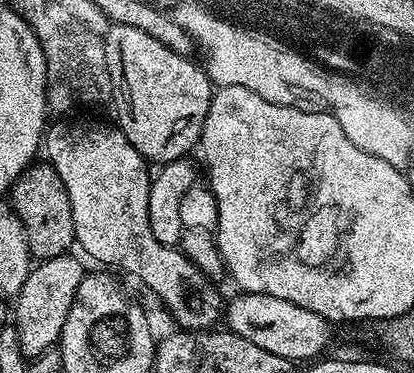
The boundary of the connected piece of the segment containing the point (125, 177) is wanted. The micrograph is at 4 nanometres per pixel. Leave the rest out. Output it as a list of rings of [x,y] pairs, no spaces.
[[[53,121],[48,124],[43,140],[43,155],[46,155],[48,166],[55,169],[55,173],[59,173],[59,177],[63,181],[63,185],[67,189],[67,197],[71,197],[71,217],[75,221],[75,243],[78,248],[82,247],[91,258],[94,259],[94,264],[104,265],[109,269],[116,269],[118,272],[126,271],[129,275],[137,275],[137,279],[146,287],[147,290],[153,291],[153,295],[169,310],[171,318],[177,322],[178,328],[186,331],[204,331],[213,329],[218,326],[219,320],[223,315],[223,299],[216,291],[214,280],[209,276],[204,275],[193,262],[185,256],[184,251],[177,247],[168,247],[159,241],[155,241],[155,233],[151,233],[151,225],[149,224],[149,214],[147,213],[147,201],[149,200],[149,185],[151,182],[151,167],[150,164],[137,152],[135,145],[131,145],[131,141],[127,141],[127,137],[121,128],[116,125],[110,127],[68,127],[65,121]]]

